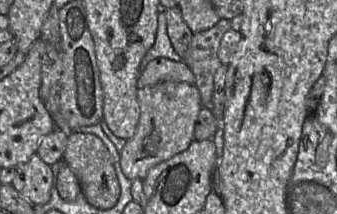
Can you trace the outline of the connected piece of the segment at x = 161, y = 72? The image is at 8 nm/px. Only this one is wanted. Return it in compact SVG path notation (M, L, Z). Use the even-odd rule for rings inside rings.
M155 58L140 73L137 87L153 86L164 81L195 84L195 76L183 61L177 62L168 58Z

